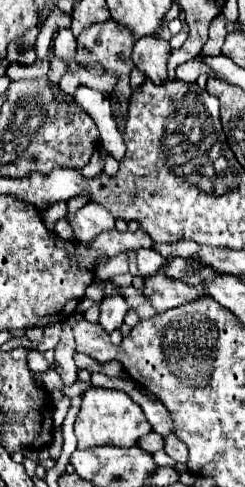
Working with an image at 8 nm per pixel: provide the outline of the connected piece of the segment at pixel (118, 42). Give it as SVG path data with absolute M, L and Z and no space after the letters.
M109 18L107 22L99 22L91 28L87 28L85 32L79 34L77 38L77 44L79 44L79 50L77 50L77 62L81 66L85 64L93 64L93 62L101 62L103 68L107 72L115 72L119 76L119 82L113 90L113 94L119 98L121 102L121 108L119 108L119 118L117 118L117 128L123 132L125 128L125 112L127 112L127 98L131 94L131 86L129 86L129 74L131 74L131 68L133 68L133 60L131 60L131 48L133 48L133 34L129 34L129 30L125 30L125 26L117 26L117 22L113 22L113 18Z

